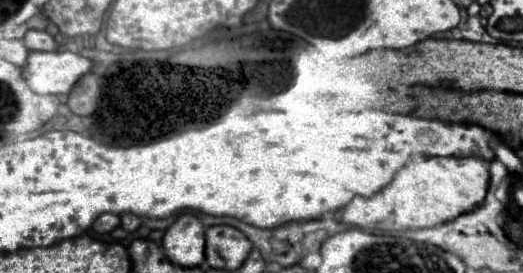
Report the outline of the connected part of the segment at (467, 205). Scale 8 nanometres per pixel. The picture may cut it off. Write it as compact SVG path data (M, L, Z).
M414 154L410 164L402 166L392 182L376 192L370 198L354 196L350 204L338 210L338 222L358 226L364 230L416 230L416 228L432 228L438 224L444 224L468 210L474 210L482 204L488 190L488 164L476 156L424 156Z

